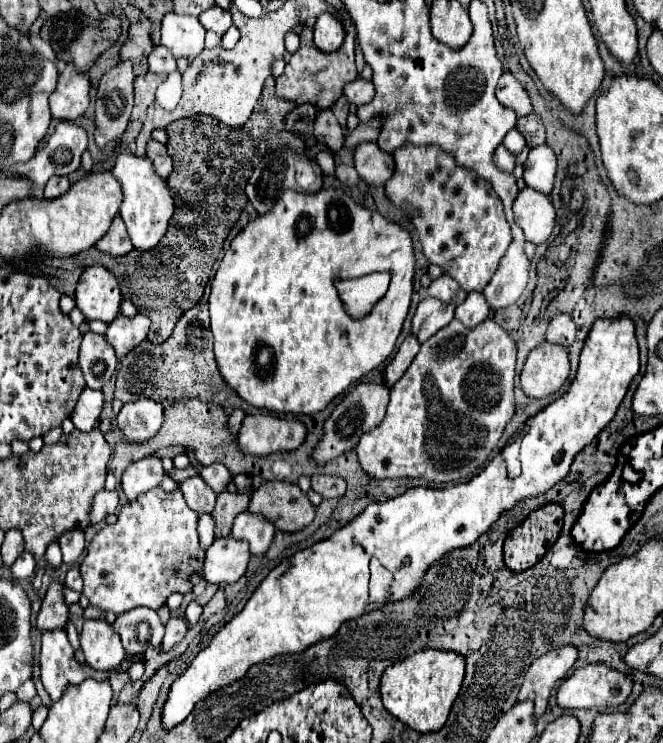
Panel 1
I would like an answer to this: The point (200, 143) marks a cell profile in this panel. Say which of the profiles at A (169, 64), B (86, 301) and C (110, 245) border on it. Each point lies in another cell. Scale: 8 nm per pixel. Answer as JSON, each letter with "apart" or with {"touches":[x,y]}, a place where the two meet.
{"A":"apart","B":{"touches":[111,273]},"C":{"touches":[112,255]}}

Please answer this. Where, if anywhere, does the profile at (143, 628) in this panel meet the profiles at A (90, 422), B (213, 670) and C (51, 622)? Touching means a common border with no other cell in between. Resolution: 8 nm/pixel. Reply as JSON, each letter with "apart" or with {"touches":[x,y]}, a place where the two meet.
{"A":"apart","B":"apart","C":"apart"}

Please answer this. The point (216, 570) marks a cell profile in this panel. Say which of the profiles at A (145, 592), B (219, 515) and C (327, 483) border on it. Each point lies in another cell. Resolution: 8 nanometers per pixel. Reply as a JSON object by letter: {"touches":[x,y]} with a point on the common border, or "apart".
{"A":{"touches":[203,562]},"B":{"touches":[222,537]},"C":"apart"}

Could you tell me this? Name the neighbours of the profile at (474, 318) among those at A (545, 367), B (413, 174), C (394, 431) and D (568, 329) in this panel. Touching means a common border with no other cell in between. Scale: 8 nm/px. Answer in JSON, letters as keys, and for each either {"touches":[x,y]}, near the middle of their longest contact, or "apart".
{"A":"apart","B":{"touches":[474,291]},"C":{"touches":[468,327]},"D":"apart"}

